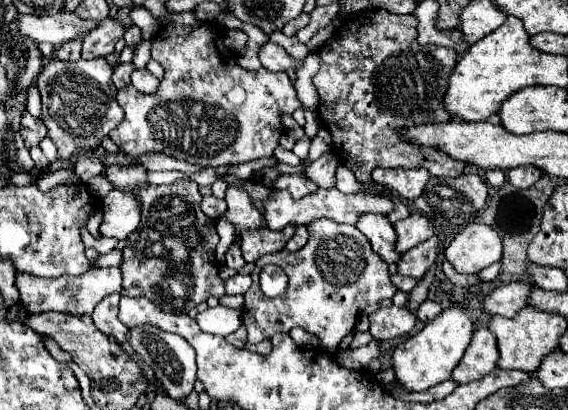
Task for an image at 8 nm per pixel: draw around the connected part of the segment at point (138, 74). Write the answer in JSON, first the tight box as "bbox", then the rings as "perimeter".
{"bbox":[132,69,158,93],"perimeter":[[[136,69],[132,73],[132,85],[140,91],[140,93],[154,93],[158,89],[158,79],[148,71],[148,69]]]}

